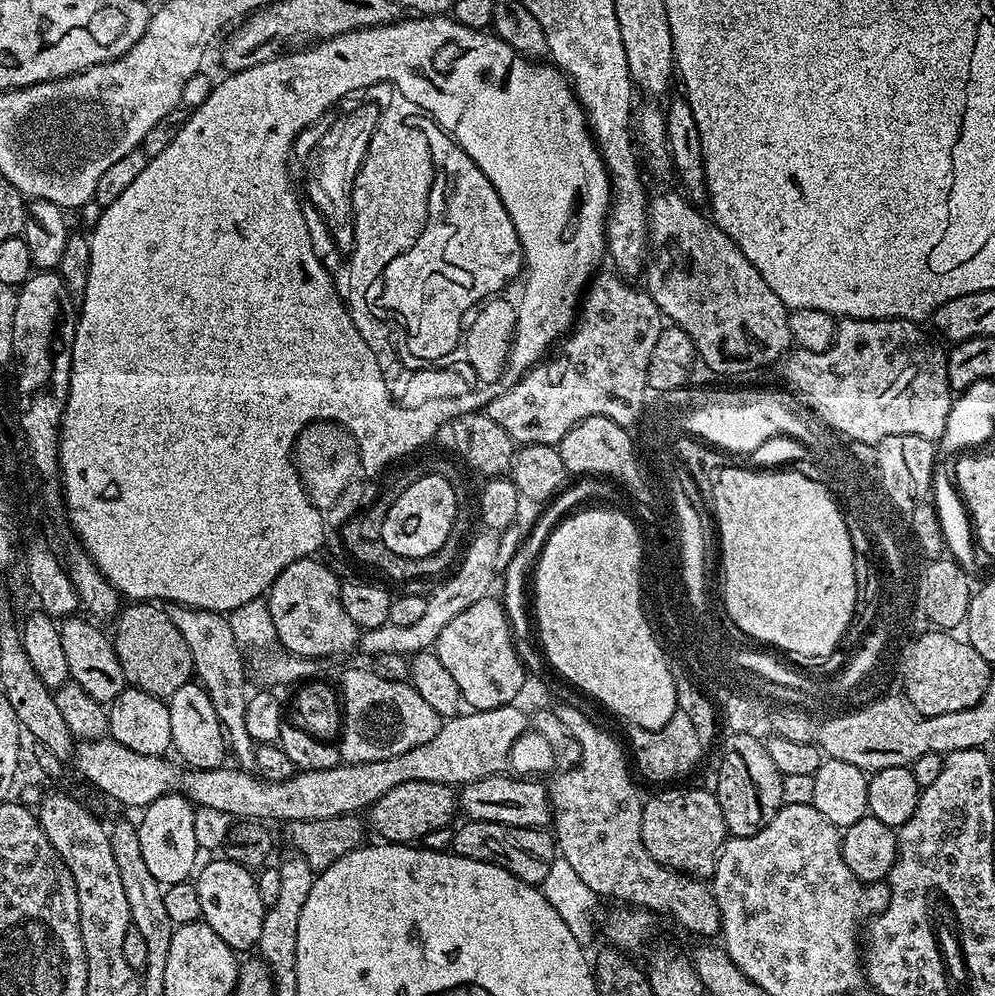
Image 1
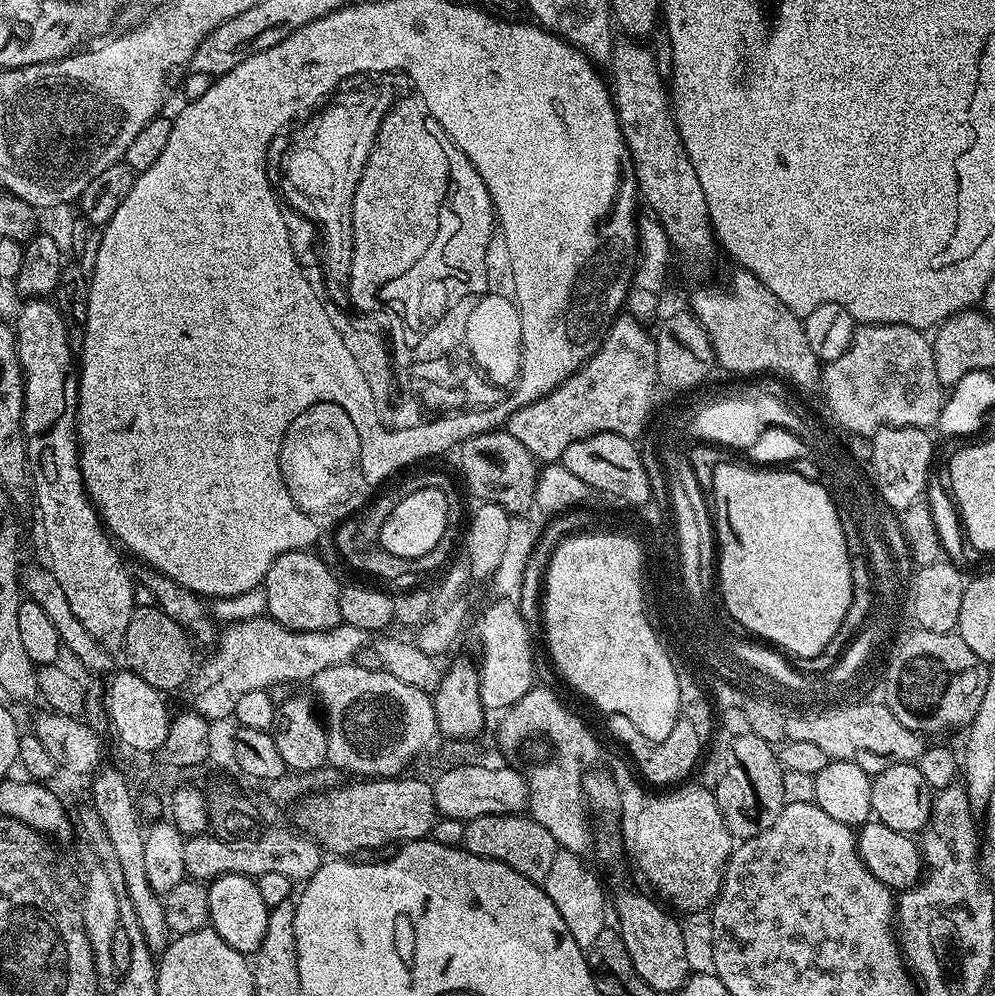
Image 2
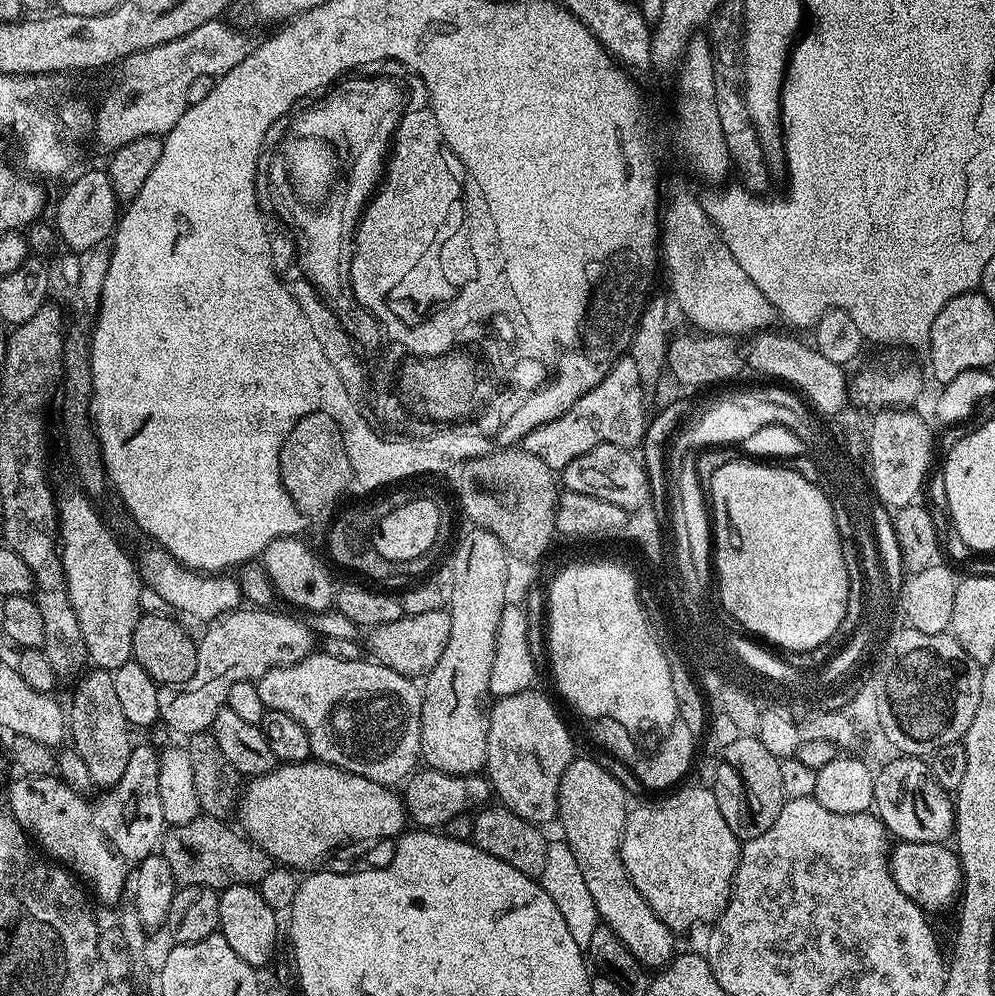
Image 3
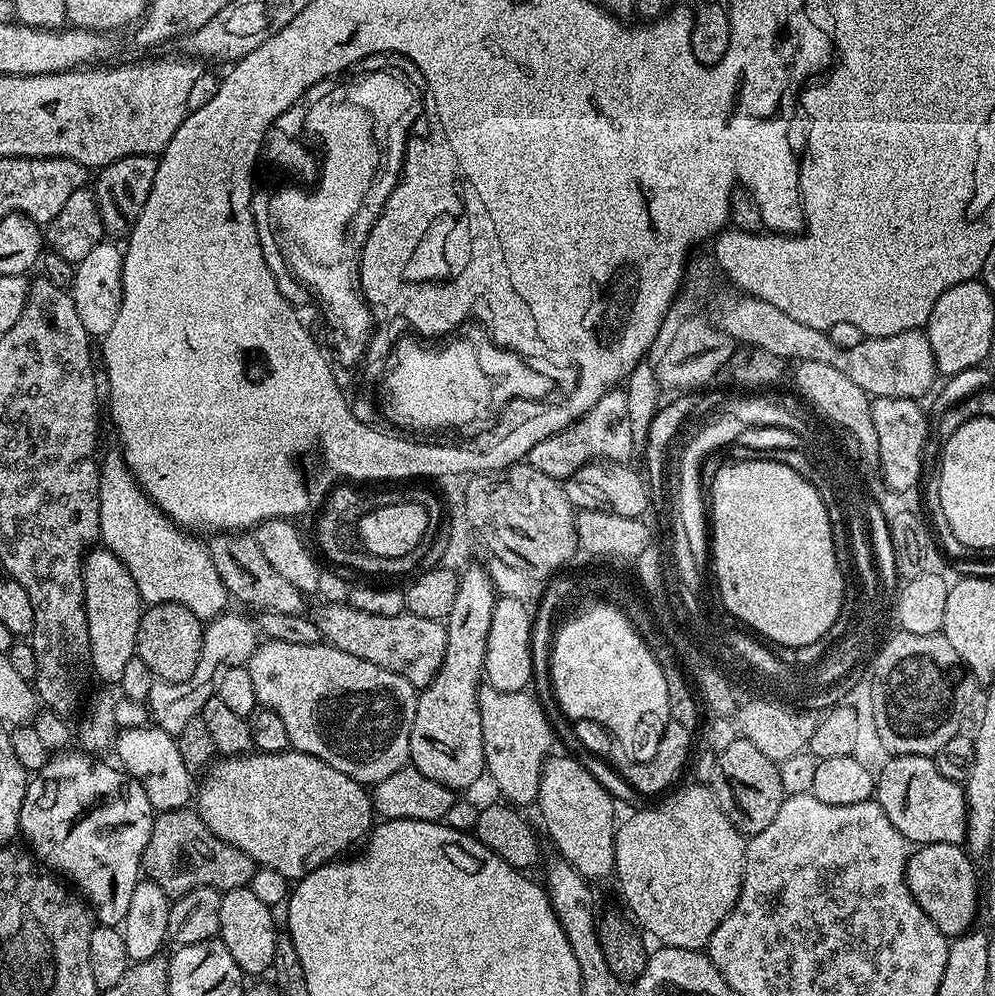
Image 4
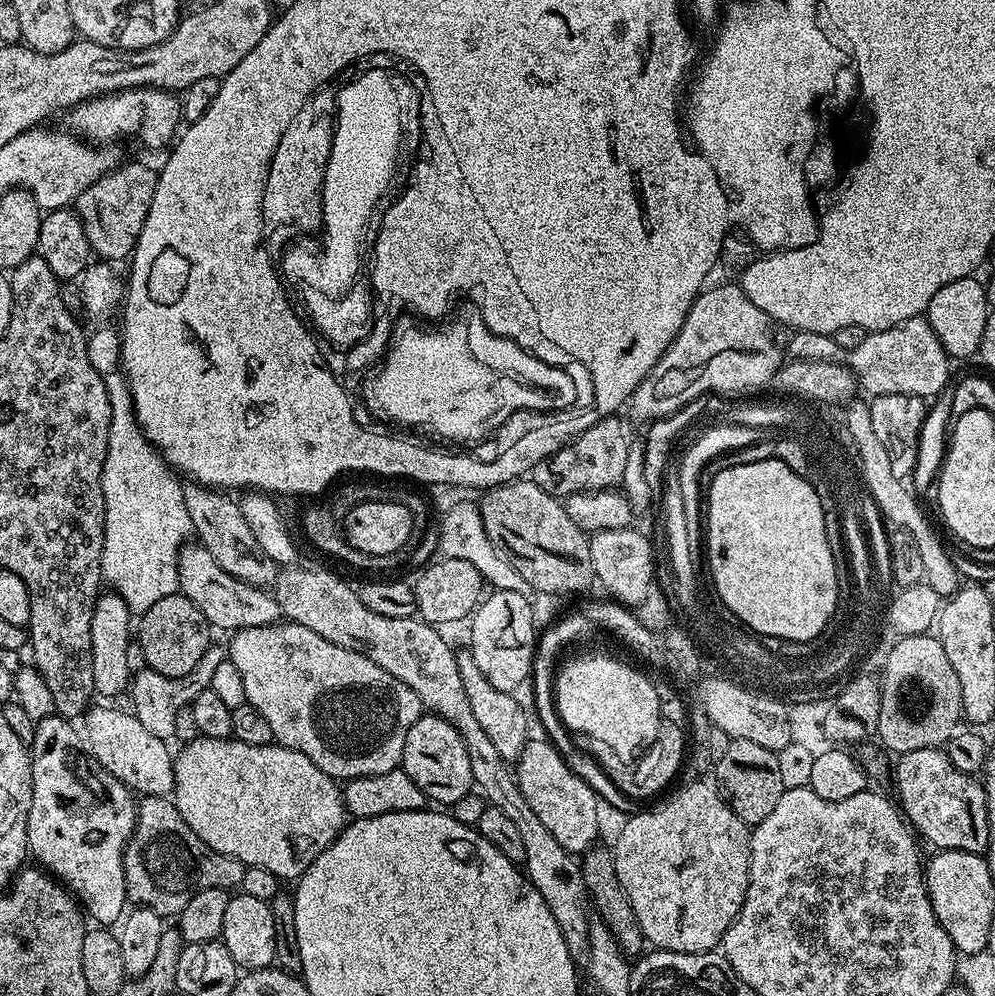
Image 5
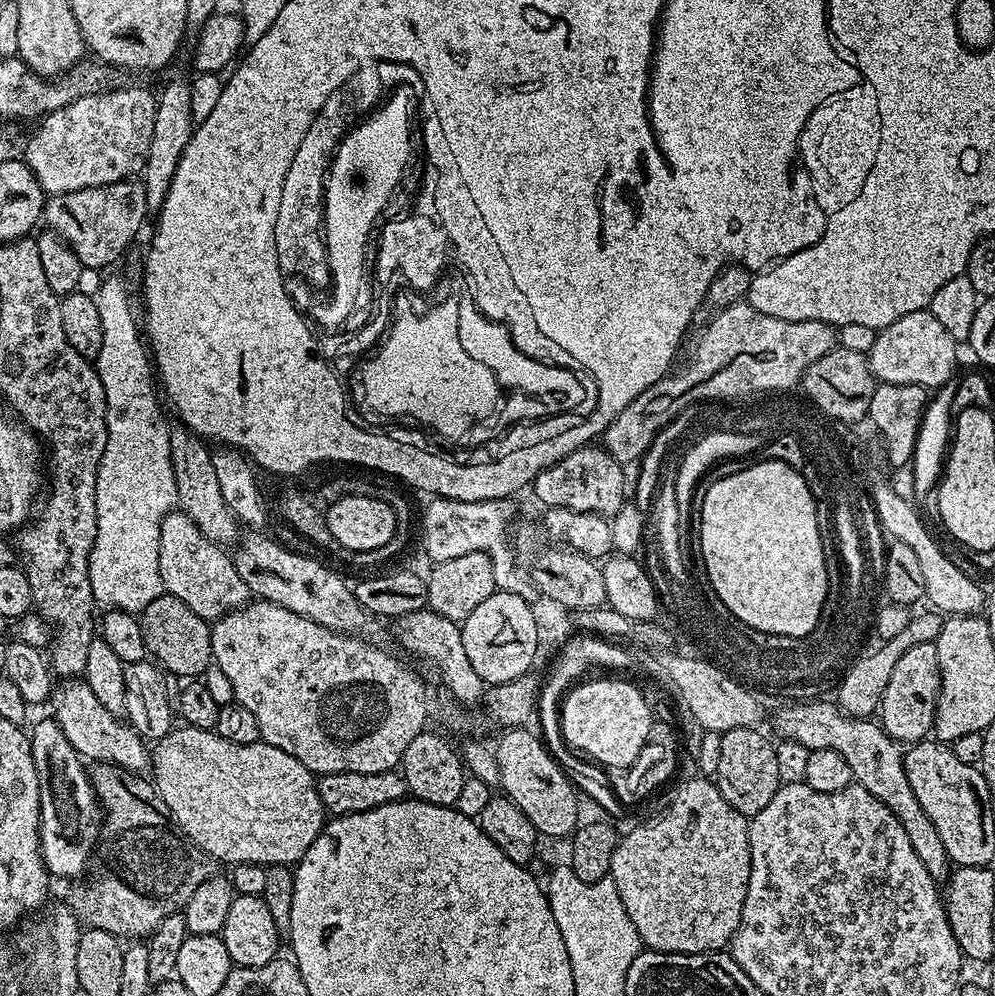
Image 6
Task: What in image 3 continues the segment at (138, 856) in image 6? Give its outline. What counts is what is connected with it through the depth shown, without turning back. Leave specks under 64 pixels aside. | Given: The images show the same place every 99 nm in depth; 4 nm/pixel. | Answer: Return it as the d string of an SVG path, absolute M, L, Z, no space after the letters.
M199 815L190 822L167 829L162 841L162 854L170 862L177 885L201 884L223 890L230 886L258 886L274 867L272 856L235 827L227 828L223 819Z

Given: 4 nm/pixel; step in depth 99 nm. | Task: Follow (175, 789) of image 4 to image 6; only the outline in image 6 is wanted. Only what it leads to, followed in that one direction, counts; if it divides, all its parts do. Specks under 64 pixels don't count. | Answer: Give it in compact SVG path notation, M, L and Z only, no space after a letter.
M68 678L57 683L52 689L51 715L62 726L62 734L70 738L70 746L85 761L98 764L117 764L127 772L143 773L150 764L150 748L144 737L139 736L132 725L125 722L117 713L106 710L98 702L94 690L80 678Z

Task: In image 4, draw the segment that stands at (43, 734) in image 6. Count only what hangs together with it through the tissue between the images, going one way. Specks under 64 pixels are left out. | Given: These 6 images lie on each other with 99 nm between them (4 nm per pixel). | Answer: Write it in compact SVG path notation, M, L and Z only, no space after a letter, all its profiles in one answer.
M60 750L49 755L46 766L42 766L42 770L29 779L20 811L20 832L32 843L30 848L37 861L57 873L65 872L69 876L67 879L79 889L83 899L90 905L95 919L103 927L114 928L123 925L126 910L130 910L134 886L142 879L146 842L150 842L156 816L143 783L136 777L119 767L116 769L103 764L100 761L103 759L84 750L72 751Z

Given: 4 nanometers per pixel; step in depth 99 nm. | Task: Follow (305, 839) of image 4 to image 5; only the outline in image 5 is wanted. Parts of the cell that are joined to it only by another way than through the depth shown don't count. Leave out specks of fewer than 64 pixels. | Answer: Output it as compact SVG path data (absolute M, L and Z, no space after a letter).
M201 735L181 748L184 749L174 756L174 803L186 826L190 826L210 850L238 858L245 866L262 866L262 870L270 870L270 874L279 876L281 881L296 882L314 858L340 837L346 823L341 785L318 770L306 754L275 742L250 746L235 738L219 740Z

